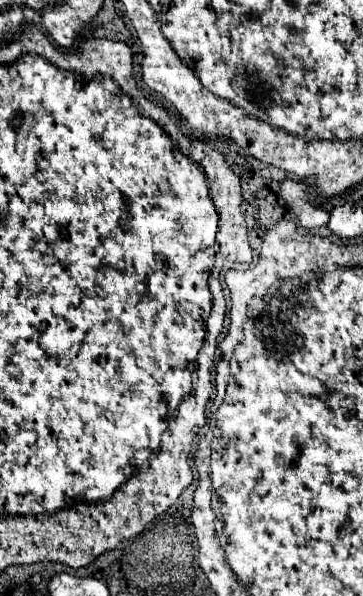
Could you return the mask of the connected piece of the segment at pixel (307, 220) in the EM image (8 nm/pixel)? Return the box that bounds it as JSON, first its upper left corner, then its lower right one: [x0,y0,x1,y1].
[297,205,329,229]

